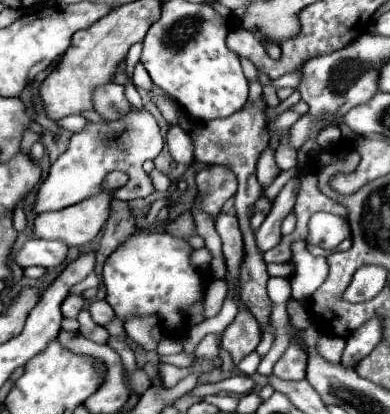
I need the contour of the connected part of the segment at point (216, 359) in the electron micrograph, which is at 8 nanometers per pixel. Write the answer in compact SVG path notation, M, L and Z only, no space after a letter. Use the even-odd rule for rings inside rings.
M208 333L196 347L196 357L204 357L204 359L212 359L212 365L216 369L220 369L222 361L220 361L220 355L218 355L218 349L220 349L220 335L216 333Z

